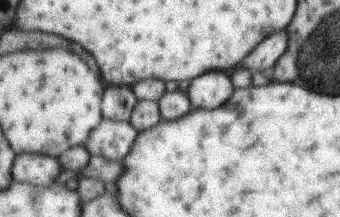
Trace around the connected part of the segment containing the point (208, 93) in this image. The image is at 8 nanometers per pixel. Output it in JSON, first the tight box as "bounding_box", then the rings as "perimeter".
{"bounding_box":[186,72,233,110],"perimeter":[[[205,72],[186,88],[191,108],[212,110],[224,104],[233,92],[231,77],[225,72]]]}

